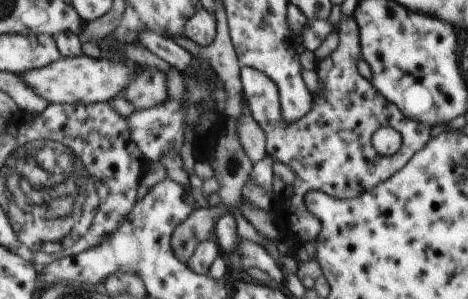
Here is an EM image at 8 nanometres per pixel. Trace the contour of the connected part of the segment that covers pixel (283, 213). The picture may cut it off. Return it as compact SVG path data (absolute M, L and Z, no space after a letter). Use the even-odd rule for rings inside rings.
M353 16L342 18L338 24L338 34L338 48L318 63L316 72L321 90L312 93L312 108L300 120L289 125L285 125L280 114L281 104L276 83L255 68L243 66L240 71L244 100L249 104L254 120L264 131L267 154L275 161L290 166L298 177L292 184L293 195L285 197L281 202L273 200L272 204L277 219L284 217L290 222L292 232L299 238L296 245L316 241L322 230L320 219L306 208L306 193L322 191L328 196L344 200L359 197L406 166L410 158L424 148L431 138L428 125L408 118L360 75L356 64L360 60L361 44L359 28ZM386 126L394 127L402 137L398 152L389 157L373 154L370 144L371 134Z

